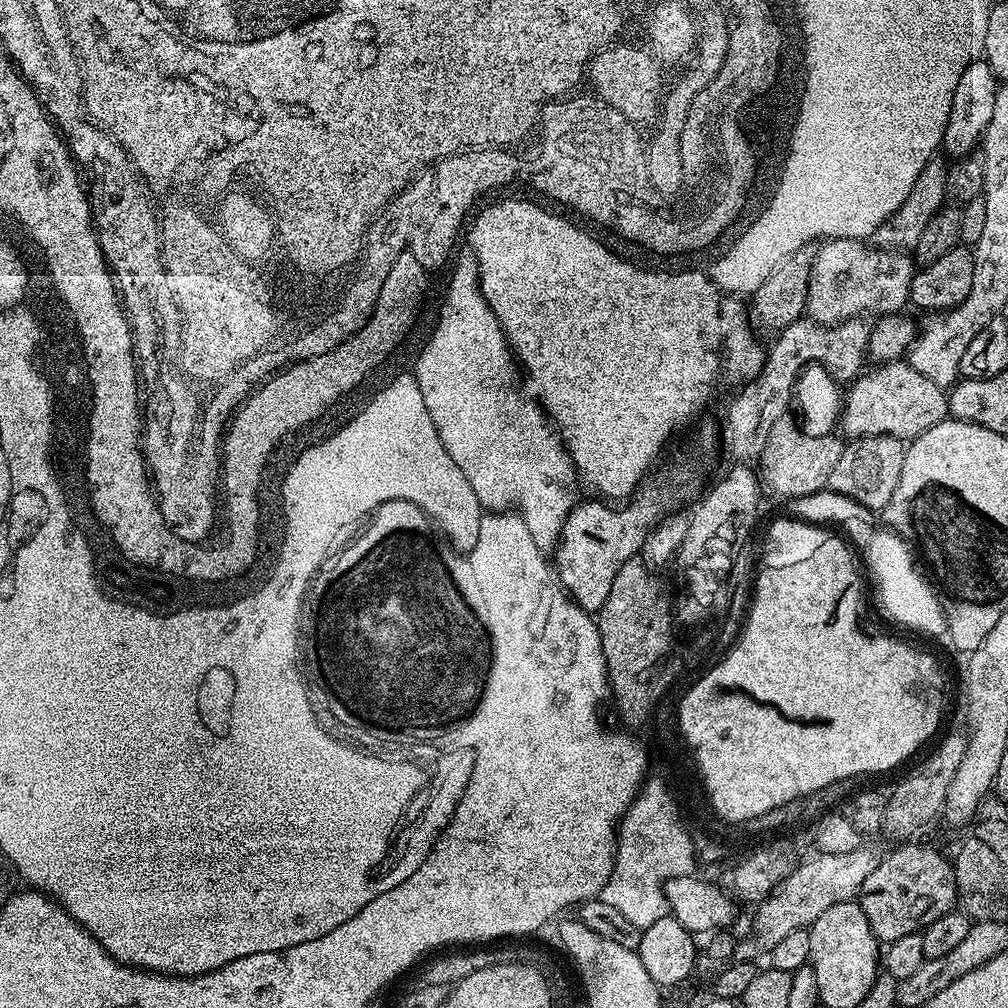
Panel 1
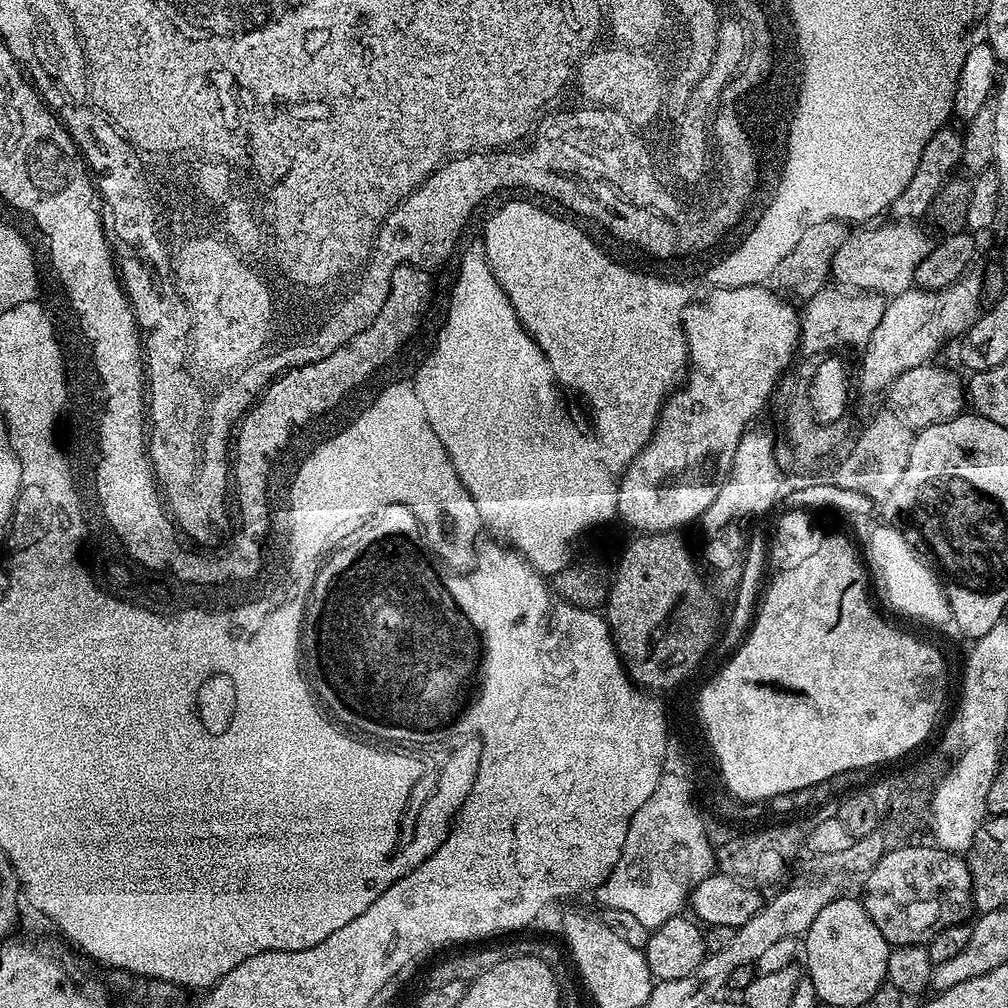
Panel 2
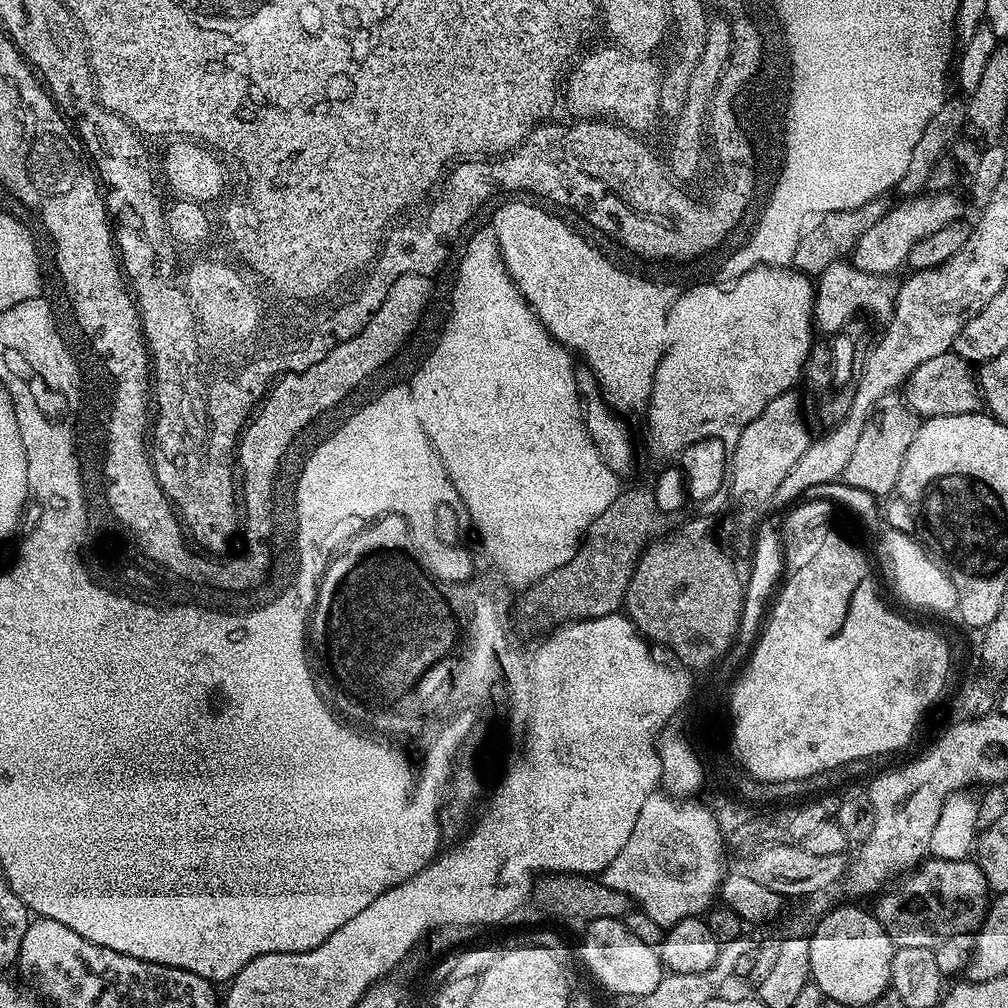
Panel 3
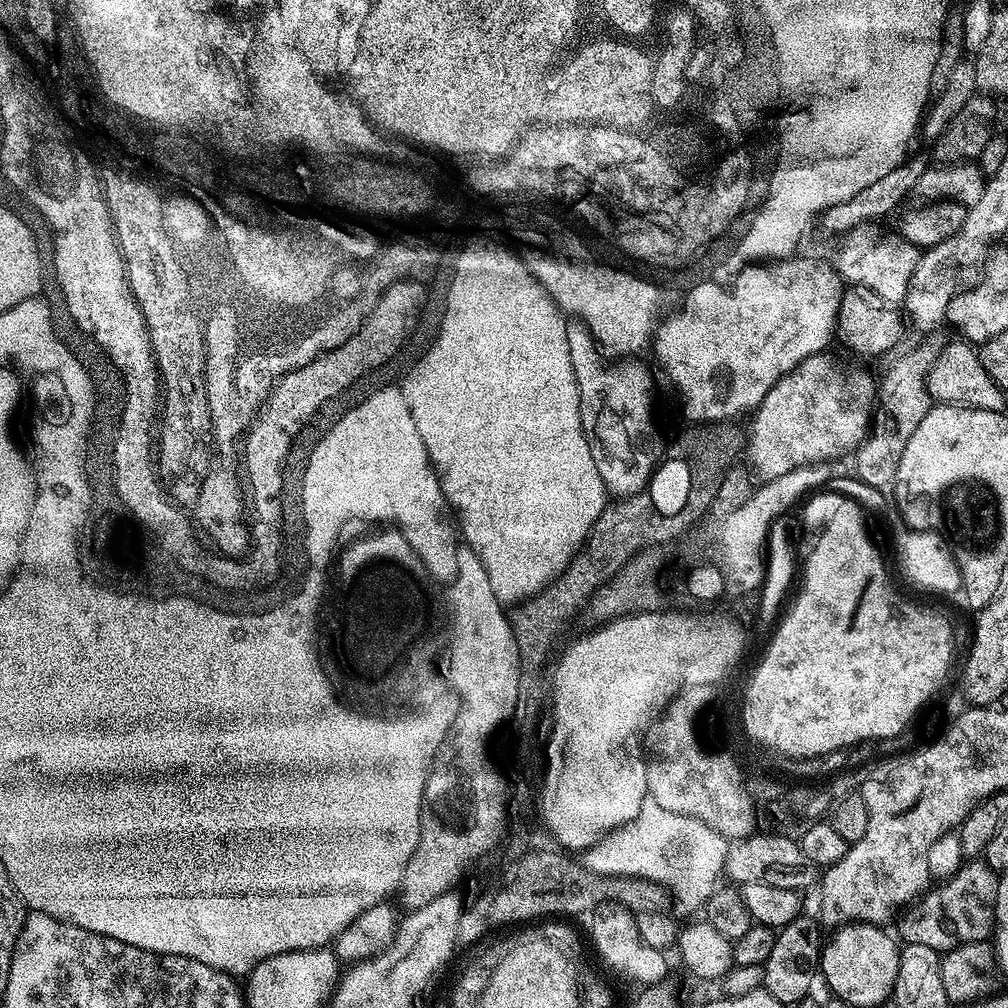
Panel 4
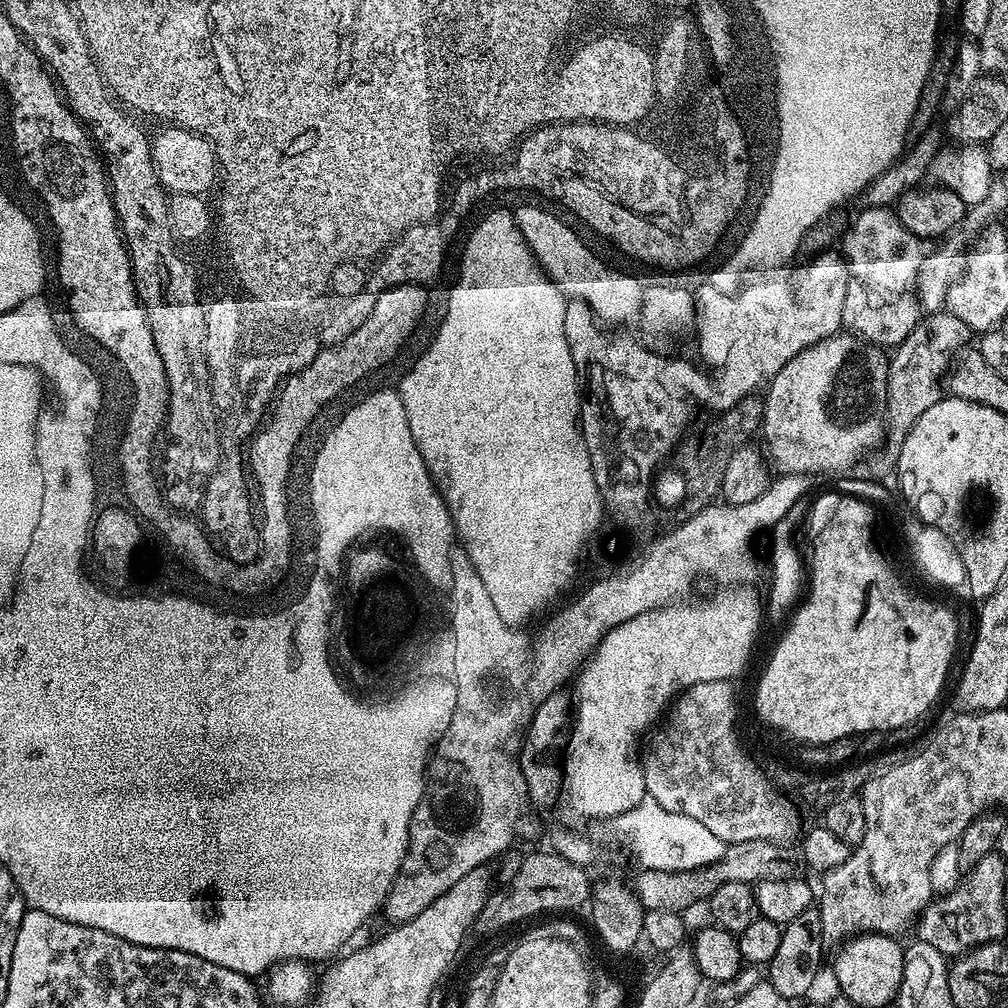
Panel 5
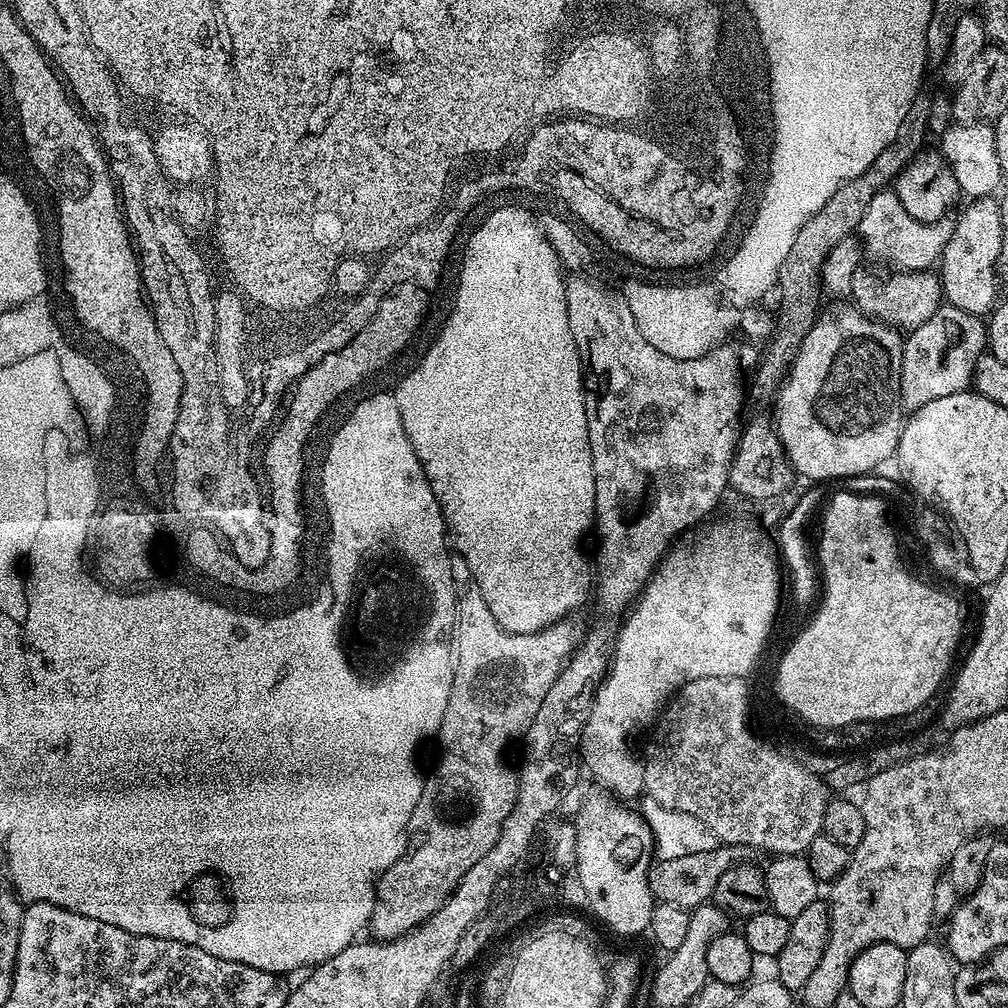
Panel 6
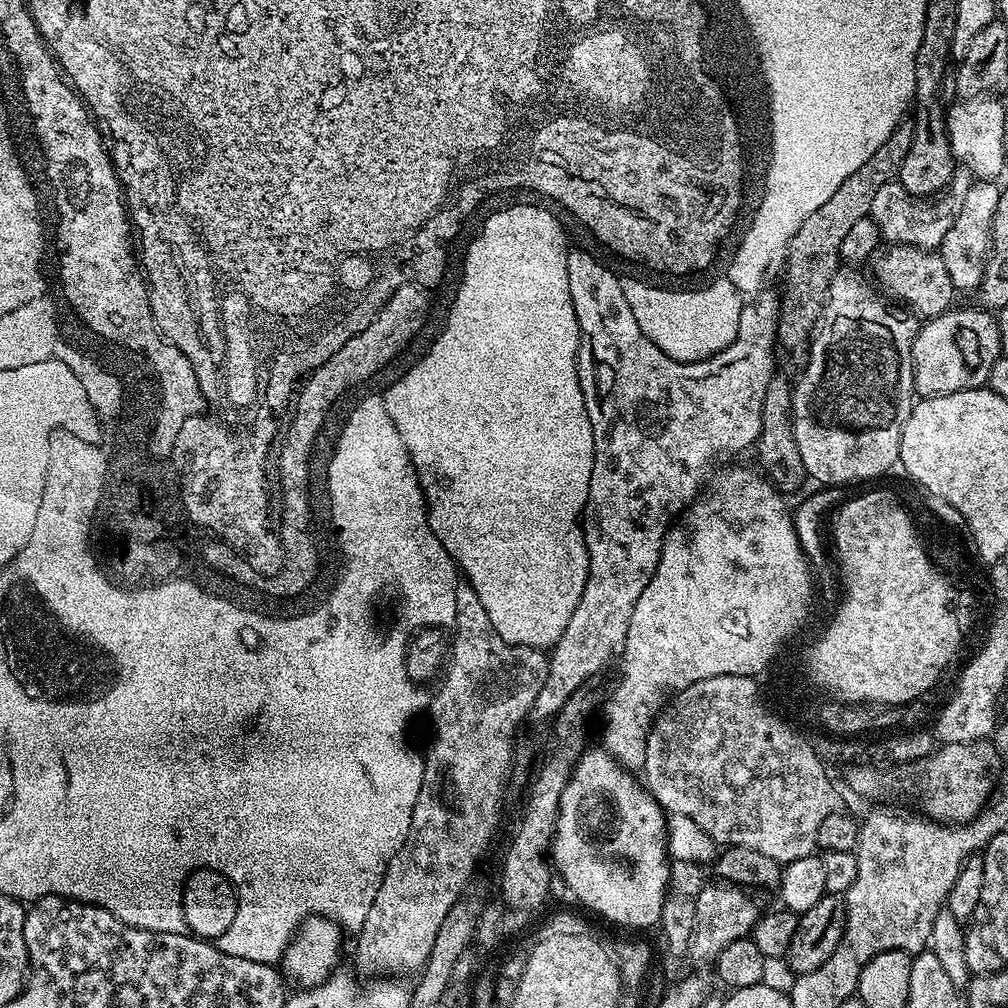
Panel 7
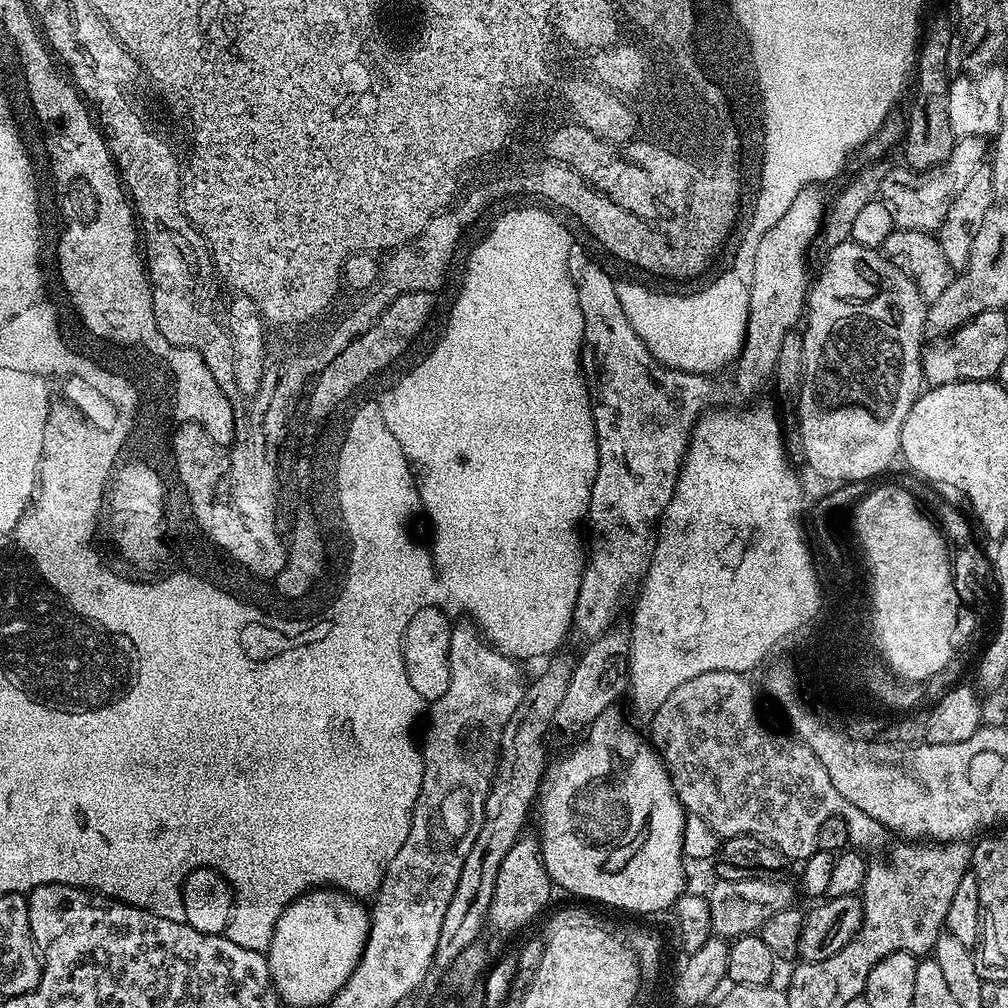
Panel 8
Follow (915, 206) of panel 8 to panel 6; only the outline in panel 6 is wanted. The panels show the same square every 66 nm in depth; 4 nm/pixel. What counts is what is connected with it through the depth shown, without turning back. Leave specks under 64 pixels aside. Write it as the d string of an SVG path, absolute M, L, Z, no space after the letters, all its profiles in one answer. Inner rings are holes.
M883 190L874 194L866 212L862 216L858 229L858 240L863 251L868 252L876 260L889 264L889 269L901 272L921 272L933 267L944 253L946 242L950 242L950 234L954 234L956 221L951 215L943 216L927 224L918 222L918 218L910 218L906 206L896 197L895 191Z

